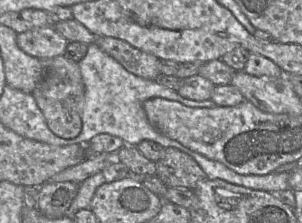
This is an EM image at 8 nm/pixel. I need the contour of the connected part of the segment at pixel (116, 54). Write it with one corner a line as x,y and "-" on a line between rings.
97,37
94,42
114,58
124,69
138,77
156,80
160,76
162,60
112,37

